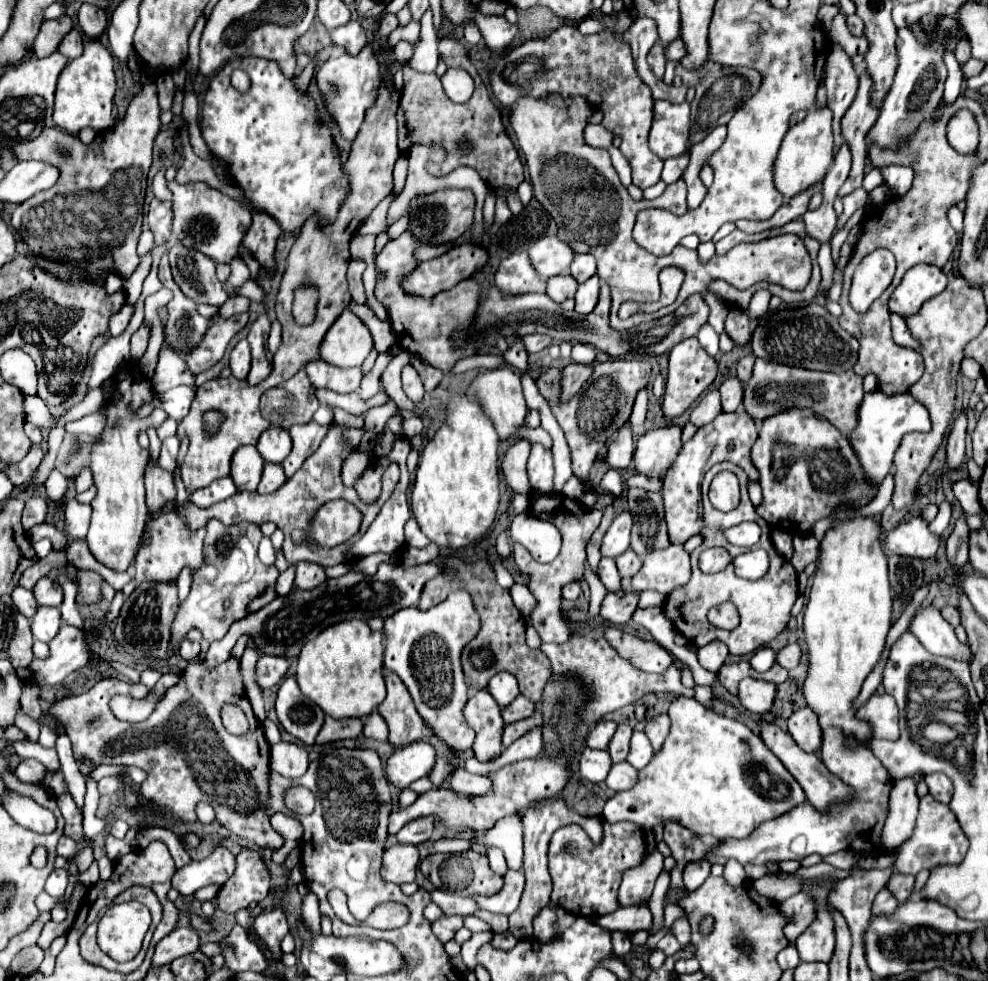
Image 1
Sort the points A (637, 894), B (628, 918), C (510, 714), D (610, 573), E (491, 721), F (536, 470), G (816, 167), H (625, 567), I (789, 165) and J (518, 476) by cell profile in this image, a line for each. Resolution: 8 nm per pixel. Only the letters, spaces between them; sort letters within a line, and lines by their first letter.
A
B
C
D
E
F
G I
H
J

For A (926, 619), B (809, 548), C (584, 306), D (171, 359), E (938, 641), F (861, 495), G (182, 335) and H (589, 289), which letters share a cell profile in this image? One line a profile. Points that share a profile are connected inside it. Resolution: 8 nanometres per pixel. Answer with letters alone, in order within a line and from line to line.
A E
B
C H
D
F
G

